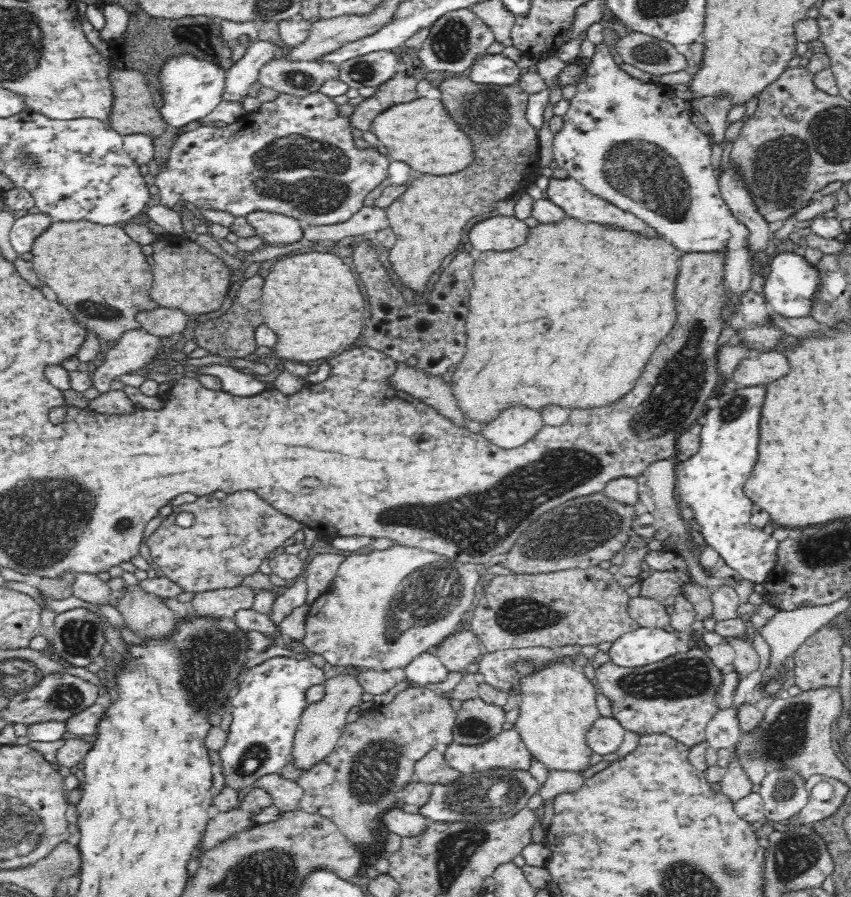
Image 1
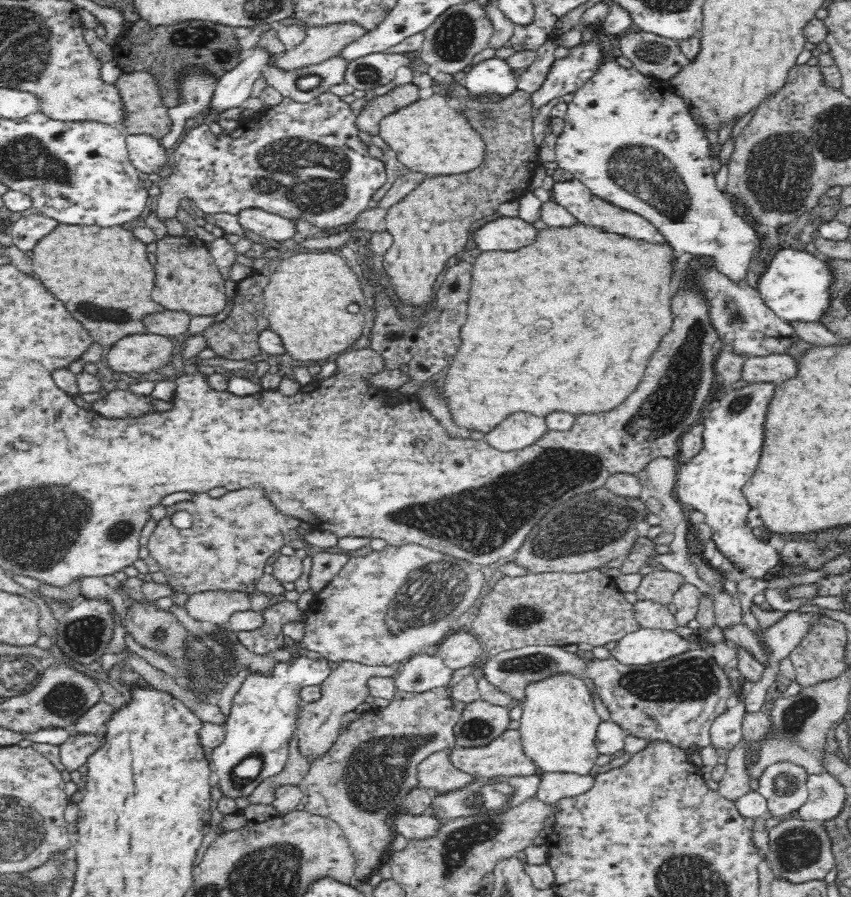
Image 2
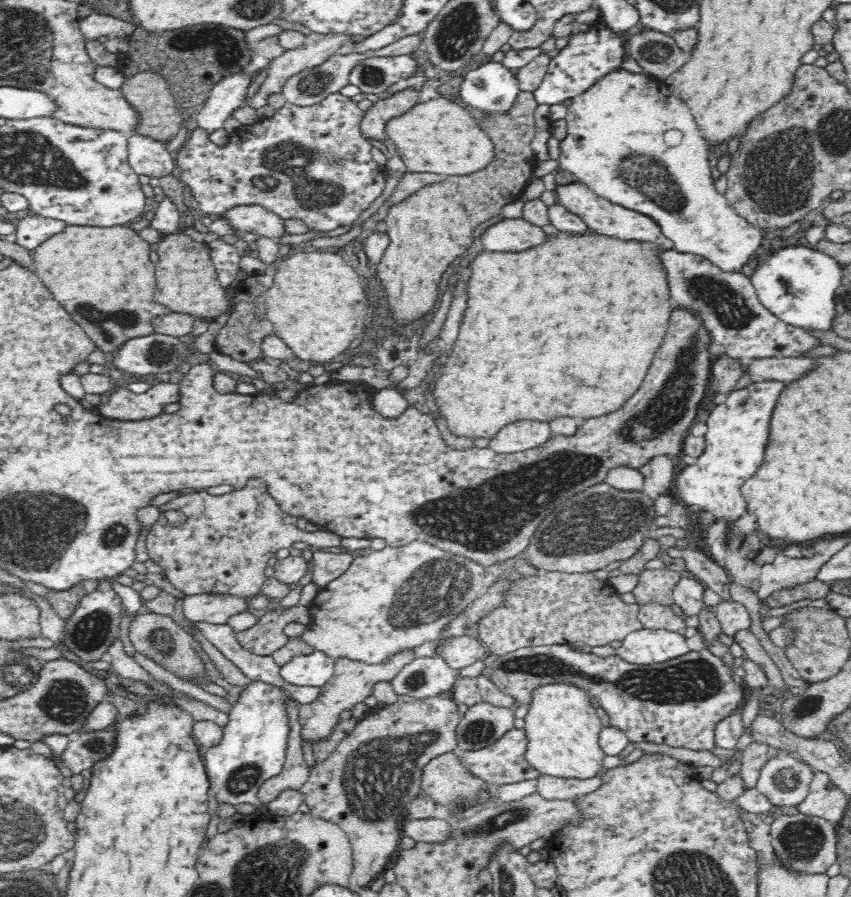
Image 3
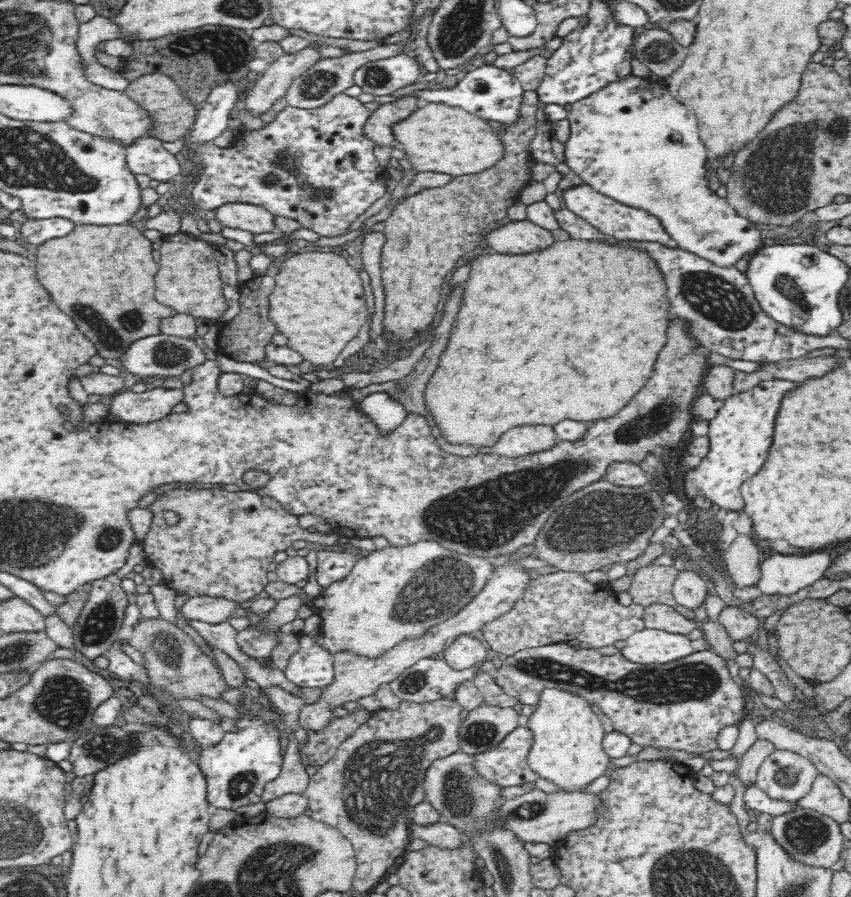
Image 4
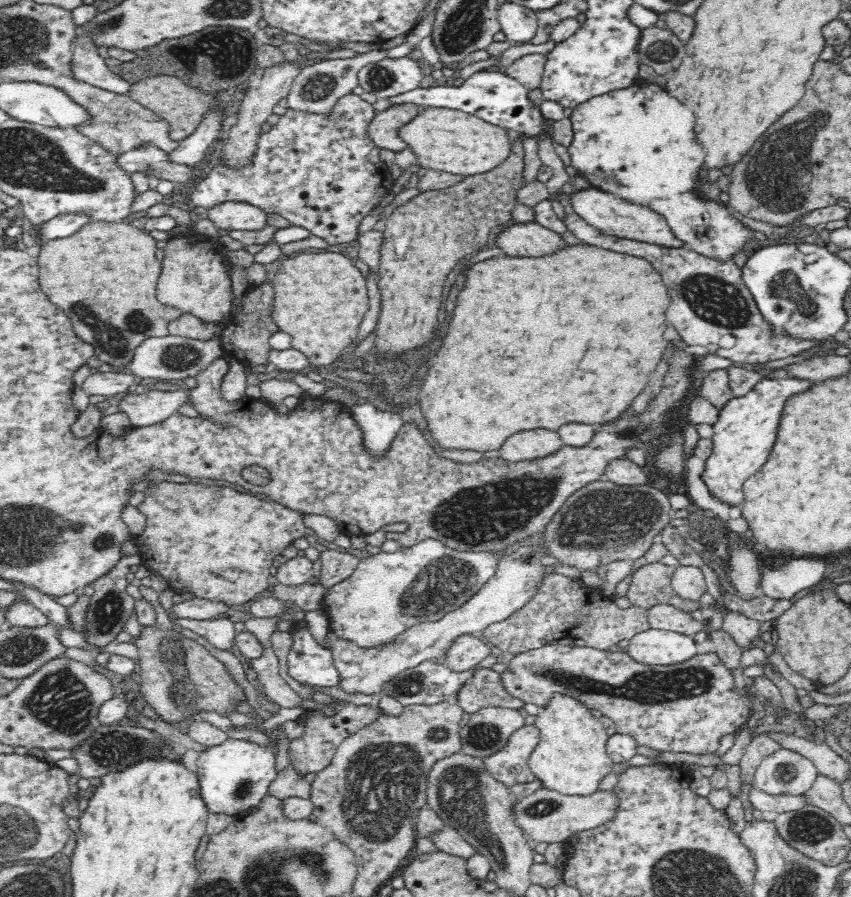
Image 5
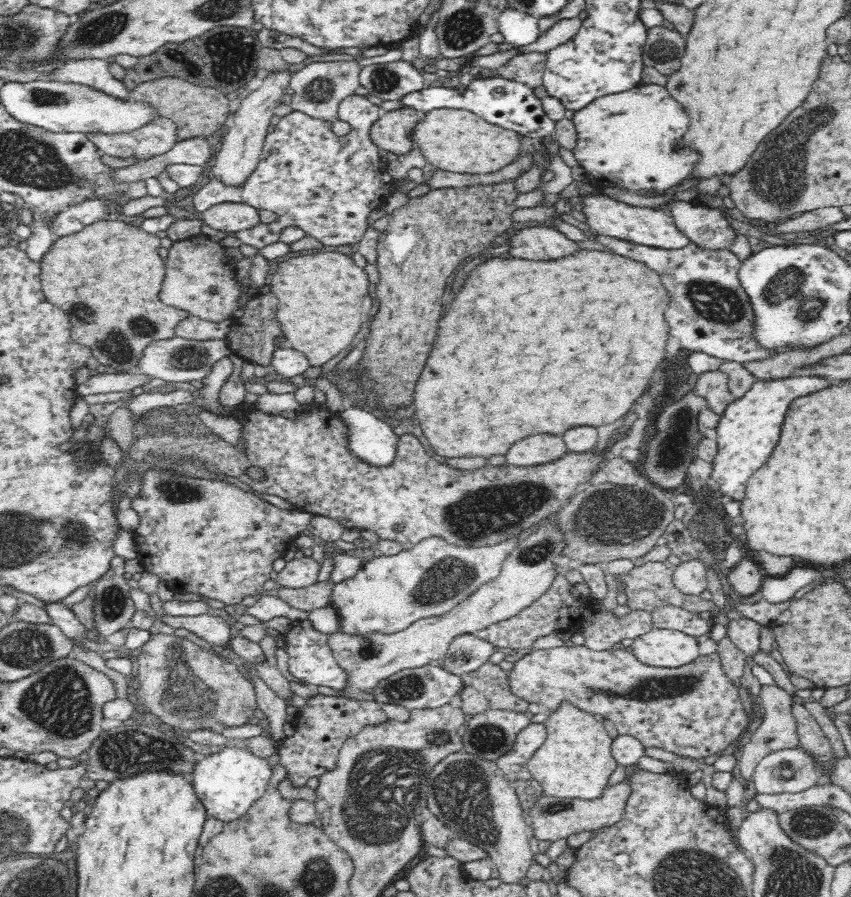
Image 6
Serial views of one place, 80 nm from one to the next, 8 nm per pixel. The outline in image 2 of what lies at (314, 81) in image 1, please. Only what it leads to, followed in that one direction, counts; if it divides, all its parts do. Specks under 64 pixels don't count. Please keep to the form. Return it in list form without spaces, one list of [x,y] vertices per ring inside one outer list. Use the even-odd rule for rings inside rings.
[[[336,55],[314,66],[292,72],[282,72],[271,63],[263,76],[267,84],[281,92],[282,97],[299,104],[307,104],[326,94],[330,88],[344,84],[350,60]]]

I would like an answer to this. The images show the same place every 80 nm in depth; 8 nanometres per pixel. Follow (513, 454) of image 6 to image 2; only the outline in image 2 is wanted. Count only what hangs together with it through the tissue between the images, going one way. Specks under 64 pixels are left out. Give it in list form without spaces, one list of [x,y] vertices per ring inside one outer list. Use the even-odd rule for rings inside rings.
[[[526,414],[512,415],[486,434],[484,442],[500,452],[513,452],[536,444],[548,431],[548,425],[542,418]]]

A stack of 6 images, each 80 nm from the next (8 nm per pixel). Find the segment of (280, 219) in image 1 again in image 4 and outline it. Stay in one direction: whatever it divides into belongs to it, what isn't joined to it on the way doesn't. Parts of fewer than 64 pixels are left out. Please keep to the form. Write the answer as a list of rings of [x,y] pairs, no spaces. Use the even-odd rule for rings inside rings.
[[[226,203],[209,215],[215,217],[224,228],[240,228],[252,234],[276,231],[273,214],[254,204]]]

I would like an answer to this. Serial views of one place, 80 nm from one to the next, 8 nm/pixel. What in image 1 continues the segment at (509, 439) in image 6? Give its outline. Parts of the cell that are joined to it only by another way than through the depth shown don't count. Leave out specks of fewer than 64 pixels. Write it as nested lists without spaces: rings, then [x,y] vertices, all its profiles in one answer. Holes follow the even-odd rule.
[[[569,217],[558,224],[542,224],[539,223],[537,226],[530,228],[529,242],[522,246],[518,246],[512,251],[486,251],[480,253],[478,260],[474,261],[474,272],[471,272],[471,280],[474,282],[471,286],[472,292],[470,292],[469,300],[470,302],[470,312],[467,314],[467,319],[465,322],[465,336],[466,336],[466,354],[461,356],[461,359],[456,363],[456,368],[452,372],[452,378],[449,378],[449,387],[451,388],[451,394],[453,394],[453,399],[455,404],[457,404],[457,410],[461,412],[463,418],[466,418],[468,422],[478,422],[482,426],[494,422],[508,408],[512,406],[524,406],[524,408],[530,408],[530,410],[536,410],[536,412],[542,412],[544,408],[548,406],[560,406],[560,408],[570,408],[570,410],[586,410],[586,408],[604,408],[604,406],[610,406],[614,402],[618,402],[622,396],[626,396],[638,382],[646,362],[650,360],[650,354],[656,350],[656,346],[660,344],[660,340],[672,330],[674,326],[674,320],[676,320],[676,312],[674,312],[674,278],[678,274],[678,258],[680,258],[680,253],[674,254],[674,246],[668,240],[660,238],[660,240],[638,240],[638,236],[630,236],[630,232],[618,232],[618,230],[612,230],[612,228],[602,228],[596,223],[590,224],[590,222],[584,222]]]

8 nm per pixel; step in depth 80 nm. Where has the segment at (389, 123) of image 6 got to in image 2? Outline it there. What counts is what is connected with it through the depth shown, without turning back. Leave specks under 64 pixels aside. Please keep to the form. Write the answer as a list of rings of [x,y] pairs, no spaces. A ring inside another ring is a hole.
[[[415,82],[398,85],[383,96],[368,97],[365,108],[361,110],[357,118],[358,130],[370,136],[378,136],[382,119],[404,108],[409,108],[418,100],[420,100],[419,89]]]

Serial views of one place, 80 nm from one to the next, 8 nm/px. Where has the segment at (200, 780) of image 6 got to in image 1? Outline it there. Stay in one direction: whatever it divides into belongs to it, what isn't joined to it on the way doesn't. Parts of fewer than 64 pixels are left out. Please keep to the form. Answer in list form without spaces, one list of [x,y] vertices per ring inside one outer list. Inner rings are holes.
[[[276,656],[253,666],[242,674],[239,688],[228,698],[232,704],[232,724],[227,733],[226,744],[218,749],[218,760],[224,774],[224,786],[234,790],[250,788],[255,778],[277,774],[288,764],[292,757],[293,738],[298,729],[302,711],[309,705],[306,692],[312,685],[322,685],[326,674],[312,664],[310,660],[298,660],[293,657]]]

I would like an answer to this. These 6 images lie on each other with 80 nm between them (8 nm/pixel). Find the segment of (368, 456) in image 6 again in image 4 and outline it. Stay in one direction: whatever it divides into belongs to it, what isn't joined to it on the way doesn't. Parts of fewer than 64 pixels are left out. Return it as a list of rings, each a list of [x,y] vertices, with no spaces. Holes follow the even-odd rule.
[[[374,393],[356,404],[362,416],[369,418],[380,436],[390,436],[404,422],[407,412],[388,394]]]

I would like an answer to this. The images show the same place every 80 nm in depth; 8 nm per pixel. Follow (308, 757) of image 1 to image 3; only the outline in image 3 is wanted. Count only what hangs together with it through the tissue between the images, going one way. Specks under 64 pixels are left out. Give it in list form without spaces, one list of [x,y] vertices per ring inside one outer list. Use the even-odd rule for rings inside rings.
[[[414,647],[400,649],[391,657],[378,664],[370,664],[366,661],[352,660],[350,657],[338,657],[335,659],[335,669],[332,678],[320,687],[316,700],[300,706],[299,717],[302,726],[301,735],[306,742],[323,739],[330,734],[332,728],[340,722],[340,713],[350,710],[352,706],[363,702],[368,696],[372,696],[374,686],[378,682],[390,682],[402,670],[416,659]]]

